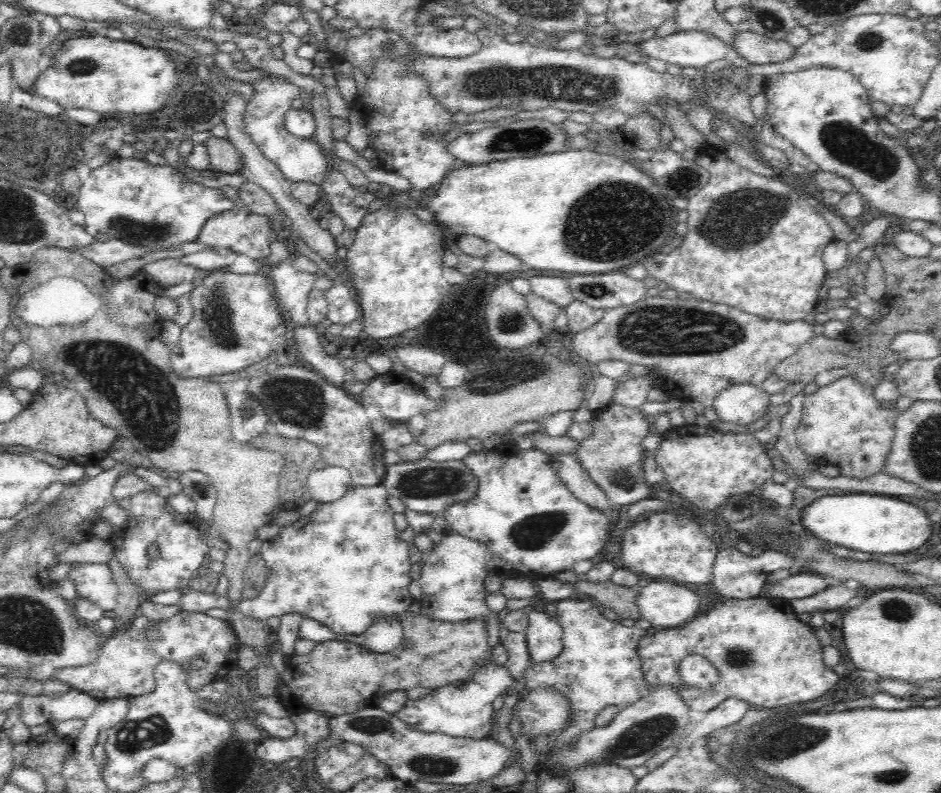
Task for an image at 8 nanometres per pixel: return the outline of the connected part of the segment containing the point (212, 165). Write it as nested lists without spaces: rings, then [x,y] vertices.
[[[212,136],[205,142],[209,158],[208,170],[218,174],[242,174],[244,157],[227,137]]]

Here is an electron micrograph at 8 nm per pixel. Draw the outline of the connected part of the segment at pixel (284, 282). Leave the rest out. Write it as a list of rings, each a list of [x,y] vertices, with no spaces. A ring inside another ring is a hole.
[[[288,258],[282,260],[271,270],[269,276],[273,285],[273,295],[282,302],[286,314],[292,320],[294,329],[310,325],[307,315],[307,298],[314,287],[317,274],[301,273],[289,265]]]

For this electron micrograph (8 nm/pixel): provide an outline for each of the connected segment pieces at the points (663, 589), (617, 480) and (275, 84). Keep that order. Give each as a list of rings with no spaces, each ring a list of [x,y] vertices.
[[[651,580],[640,589],[636,602],[639,616],[662,630],[680,627],[694,618],[698,596],[668,580]]]
[[[612,403],[595,411],[595,420],[591,424],[592,432],[576,445],[573,454],[578,465],[586,470],[614,505],[626,506],[650,498],[654,487],[646,481],[643,468],[647,450],[642,442],[650,433],[645,414],[638,407]]]
[[[266,77],[252,86],[254,96],[246,103],[241,116],[244,132],[250,142],[259,148],[266,160],[276,164],[290,183],[308,181],[320,187],[331,168],[323,148],[313,139],[302,139],[290,134],[283,125],[285,112],[291,108],[292,100],[302,96],[300,89],[289,81],[278,81],[276,77]]]

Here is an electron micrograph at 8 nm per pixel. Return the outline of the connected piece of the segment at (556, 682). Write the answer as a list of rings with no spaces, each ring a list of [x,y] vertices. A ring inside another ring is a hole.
[[[583,597],[564,599],[557,602],[555,619],[561,626],[563,650],[560,656],[540,664],[529,666],[524,672],[526,689],[552,687],[564,692],[572,703],[572,726],[560,736],[538,738],[537,752],[542,754],[552,745],[561,745],[575,739],[581,732],[590,730],[595,724],[596,715],[610,704],[632,704],[642,698],[647,689],[644,687],[643,672],[636,642],[646,635],[646,629],[625,626],[617,620],[603,615],[601,608]]]

